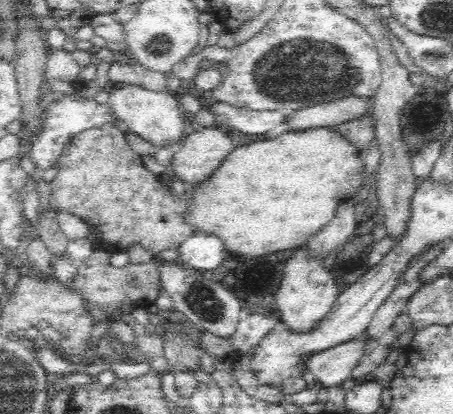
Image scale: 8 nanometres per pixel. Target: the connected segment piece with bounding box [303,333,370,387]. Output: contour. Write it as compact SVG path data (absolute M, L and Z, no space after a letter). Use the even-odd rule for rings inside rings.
M366 333L346 343L338 344L333 348L312 352L303 356L305 370L310 370L315 378L323 383L324 387L340 387L350 377L352 367L366 352Z

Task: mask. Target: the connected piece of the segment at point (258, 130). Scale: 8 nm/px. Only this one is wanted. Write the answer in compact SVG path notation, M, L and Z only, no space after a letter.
M218 102L212 107L217 124L230 124L234 130L244 134L266 134L266 132L290 132L288 113L281 110L246 110Z

